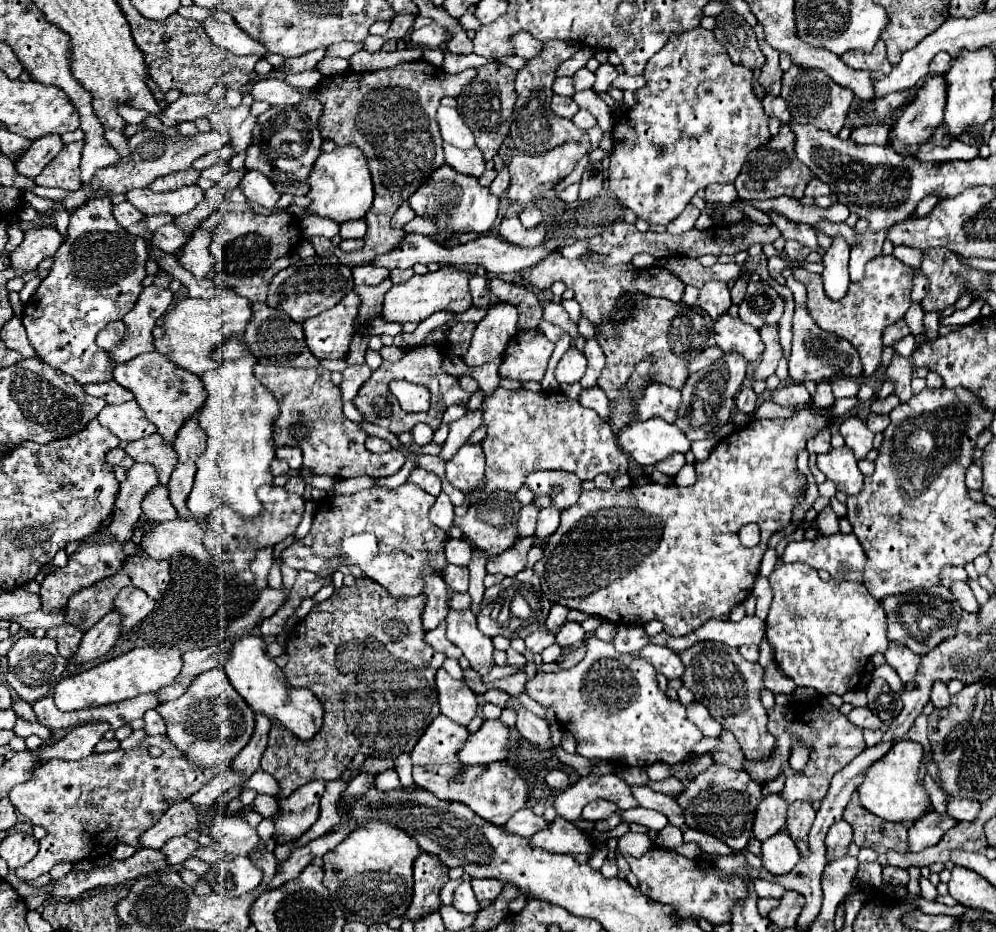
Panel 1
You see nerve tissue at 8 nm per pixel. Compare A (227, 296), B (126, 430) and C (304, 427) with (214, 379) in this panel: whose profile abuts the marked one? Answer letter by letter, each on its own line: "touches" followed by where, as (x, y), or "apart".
A: touches (216, 349)
B: apart
C: touches (274, 397)

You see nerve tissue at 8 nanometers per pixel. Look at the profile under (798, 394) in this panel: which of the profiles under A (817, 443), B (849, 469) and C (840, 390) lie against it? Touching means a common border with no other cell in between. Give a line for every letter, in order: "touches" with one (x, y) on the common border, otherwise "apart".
A: apart
B: apart
C: apart

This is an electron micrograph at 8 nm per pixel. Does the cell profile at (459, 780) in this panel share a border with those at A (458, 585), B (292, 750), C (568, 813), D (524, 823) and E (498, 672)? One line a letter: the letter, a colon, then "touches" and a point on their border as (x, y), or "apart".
A: apart
B: touches (424, 732)
C: apart
D: touches (513, 815)
E: apart

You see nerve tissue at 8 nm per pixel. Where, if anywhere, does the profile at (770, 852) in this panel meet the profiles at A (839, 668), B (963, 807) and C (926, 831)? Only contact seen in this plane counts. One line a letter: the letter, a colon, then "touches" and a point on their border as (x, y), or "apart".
A: apart
B: apart
C: apart

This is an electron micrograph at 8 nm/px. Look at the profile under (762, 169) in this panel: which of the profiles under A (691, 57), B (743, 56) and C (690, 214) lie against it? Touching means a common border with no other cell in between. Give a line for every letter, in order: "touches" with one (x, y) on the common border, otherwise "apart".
A: touches (747, 160)
B: apart
C: apart

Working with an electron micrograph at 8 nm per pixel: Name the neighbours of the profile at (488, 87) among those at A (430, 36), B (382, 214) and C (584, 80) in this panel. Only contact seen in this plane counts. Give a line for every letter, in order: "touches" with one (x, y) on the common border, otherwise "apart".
A: apart
B: touches (468, 82)
C: apart

